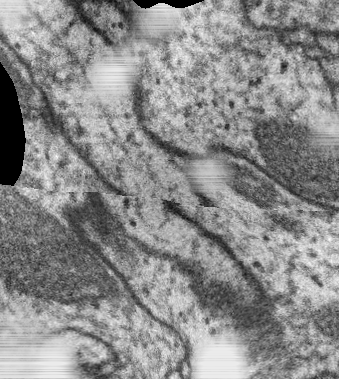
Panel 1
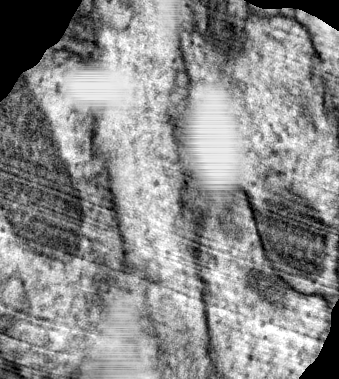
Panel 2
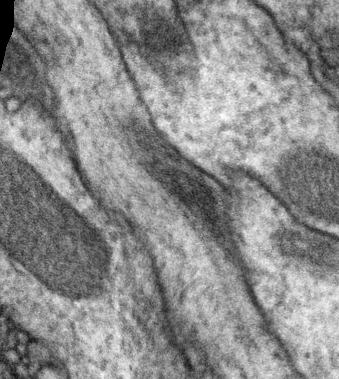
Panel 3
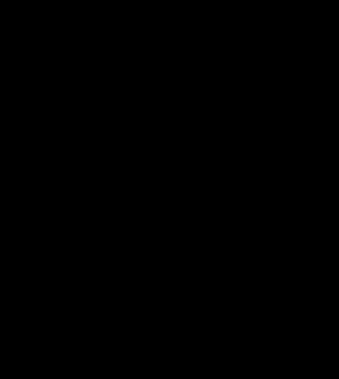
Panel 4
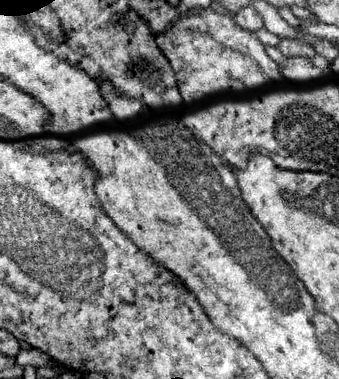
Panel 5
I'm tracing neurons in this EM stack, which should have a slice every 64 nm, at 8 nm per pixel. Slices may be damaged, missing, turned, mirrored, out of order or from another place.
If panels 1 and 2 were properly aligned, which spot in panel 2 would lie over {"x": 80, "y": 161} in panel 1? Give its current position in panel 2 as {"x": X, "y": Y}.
{"x": 89, "y": 113}

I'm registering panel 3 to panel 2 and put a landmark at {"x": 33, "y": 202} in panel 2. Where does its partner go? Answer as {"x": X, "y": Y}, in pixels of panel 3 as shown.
{"x": 52, "y": 250}

